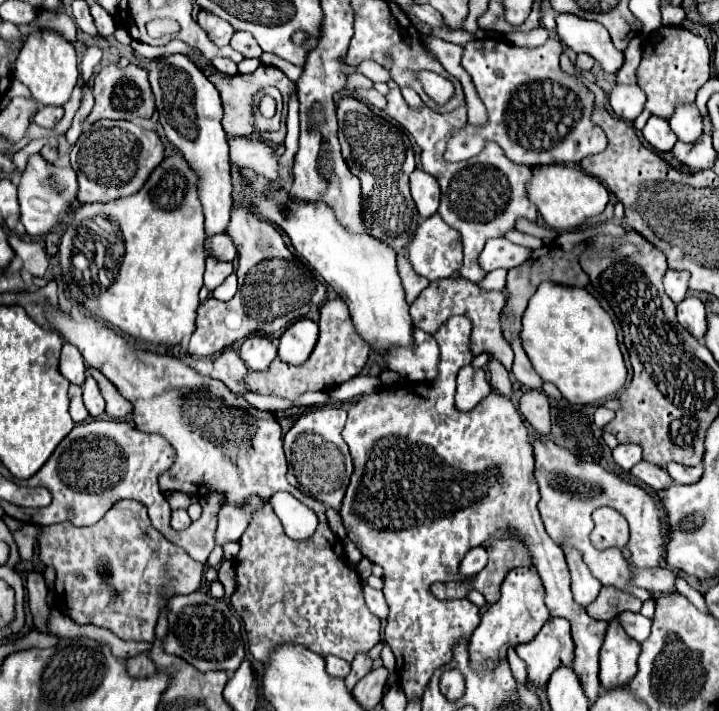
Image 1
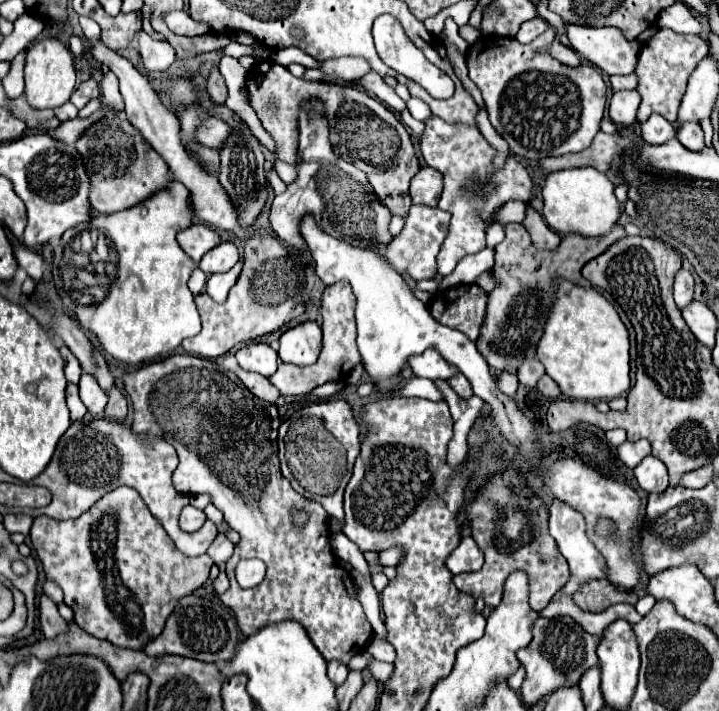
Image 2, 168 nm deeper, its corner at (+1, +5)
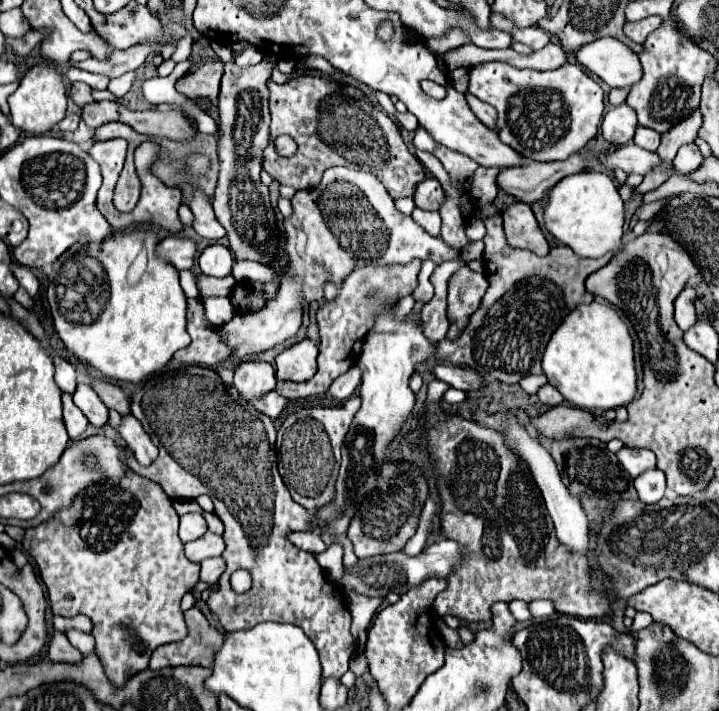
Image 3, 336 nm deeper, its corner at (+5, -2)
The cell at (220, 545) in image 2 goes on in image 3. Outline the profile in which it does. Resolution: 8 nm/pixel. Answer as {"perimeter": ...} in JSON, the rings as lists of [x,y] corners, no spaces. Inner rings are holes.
{"perimeter":[[[217,556],[217,558],[207,558],[207,560],[201,562],[199,580],[205,582],[205,584],[209,584],[211,588],[215,588],[217,582],[219,582],[219,576],[223,574],[223,570],[225,570],[225,560],[223,560],[221,556]]]}

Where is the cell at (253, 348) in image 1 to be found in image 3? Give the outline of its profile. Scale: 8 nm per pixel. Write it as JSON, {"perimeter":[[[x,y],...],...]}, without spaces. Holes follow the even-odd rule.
{"perimeter":[[[241,362],[235,368],[235,384],[239,394],[251,402],[275,388],[275,370],[267,362]]]}

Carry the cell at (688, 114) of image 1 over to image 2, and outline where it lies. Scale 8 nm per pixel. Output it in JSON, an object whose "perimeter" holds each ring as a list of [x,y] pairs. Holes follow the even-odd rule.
{"perimeter":[[[683,123],[683,127],[677,131],[677,139],[689,151],[699,151],[703,147],[703,129],[699,123]]]}

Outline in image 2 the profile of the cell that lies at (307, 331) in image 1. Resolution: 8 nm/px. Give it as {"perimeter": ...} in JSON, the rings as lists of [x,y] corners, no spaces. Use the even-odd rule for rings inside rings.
{"perimeter":[[[305,321],[297,327],[287,329],[281,335],[279,359],[283,363],[305,367],[317,361],[319,351],[321,351],[321,327],[317,325],[317,321]]]}

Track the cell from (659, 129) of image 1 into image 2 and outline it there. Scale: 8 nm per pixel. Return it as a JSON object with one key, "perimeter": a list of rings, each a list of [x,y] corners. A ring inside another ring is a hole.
{"perimeter":[[[653,113],[645,123],[641,123],[641,137],[649,145],[661,145],[675,137],[675,127],[665,117]]]}

